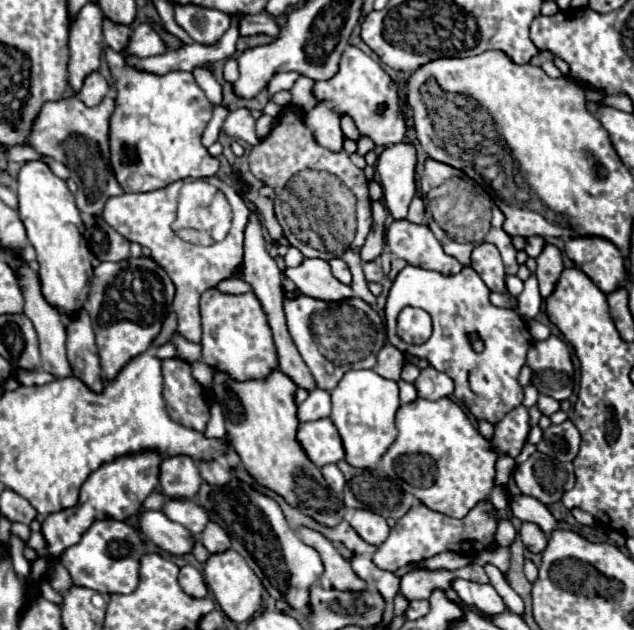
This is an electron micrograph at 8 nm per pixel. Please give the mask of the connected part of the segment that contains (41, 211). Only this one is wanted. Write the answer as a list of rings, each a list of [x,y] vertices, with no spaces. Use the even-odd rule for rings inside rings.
[[[34,160],[22,164],[18,172],[18,214],[28,232],[30,244],[36,248],[40,262],[40,282],[46,300],[60,308],[62,312],[76,312],[82,308],[92,280],[92,252],[88,252],[88,242],[80,234],[82,218],[76,208],[74,194],[68,190],[66,182],[60,180],[46,162]]]

